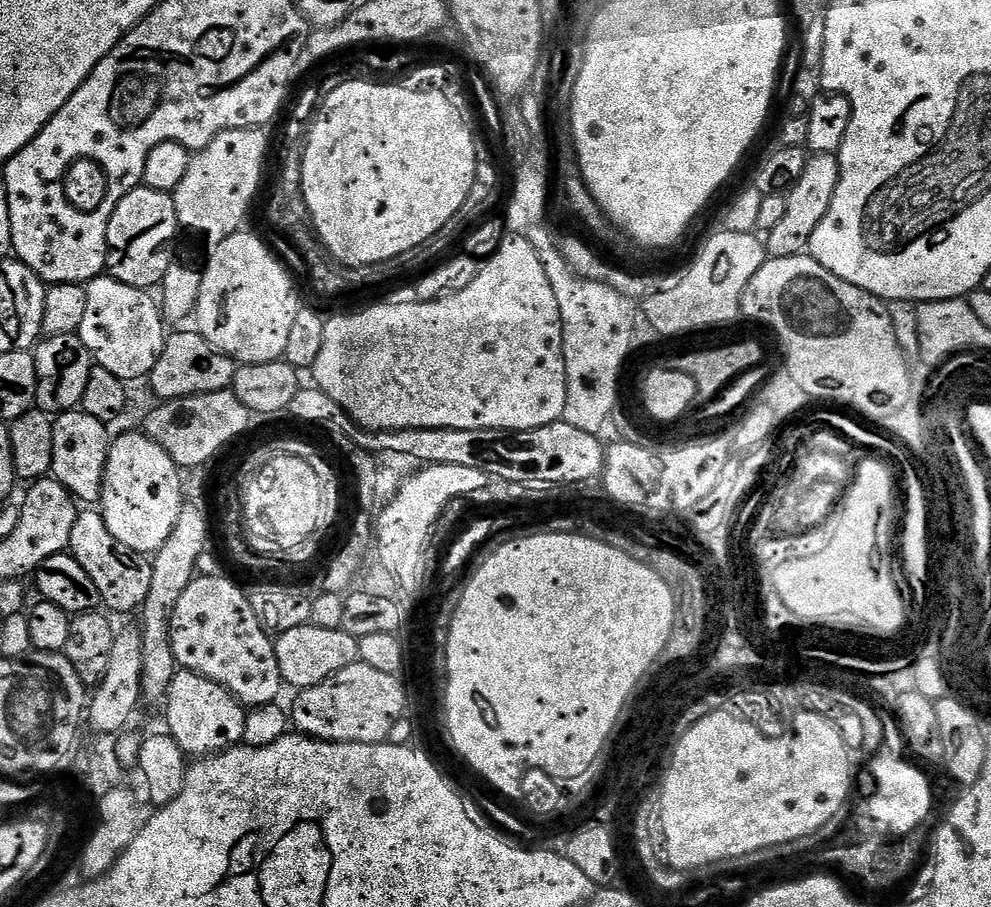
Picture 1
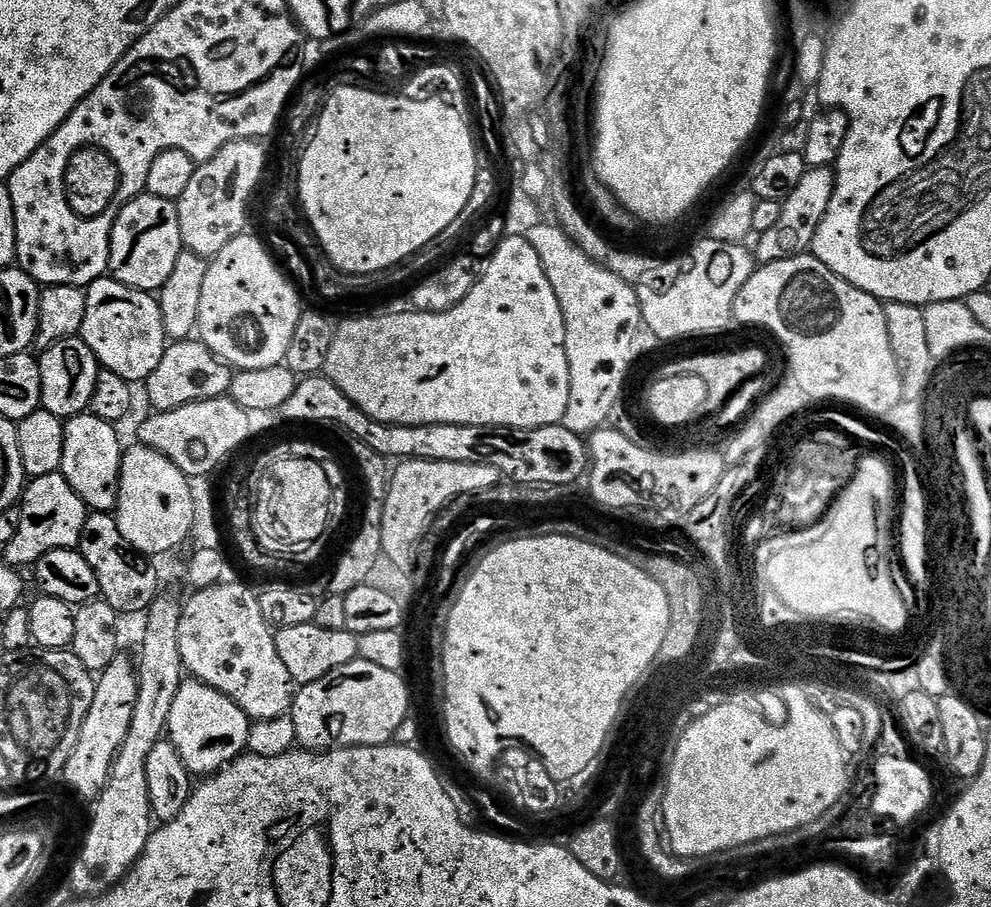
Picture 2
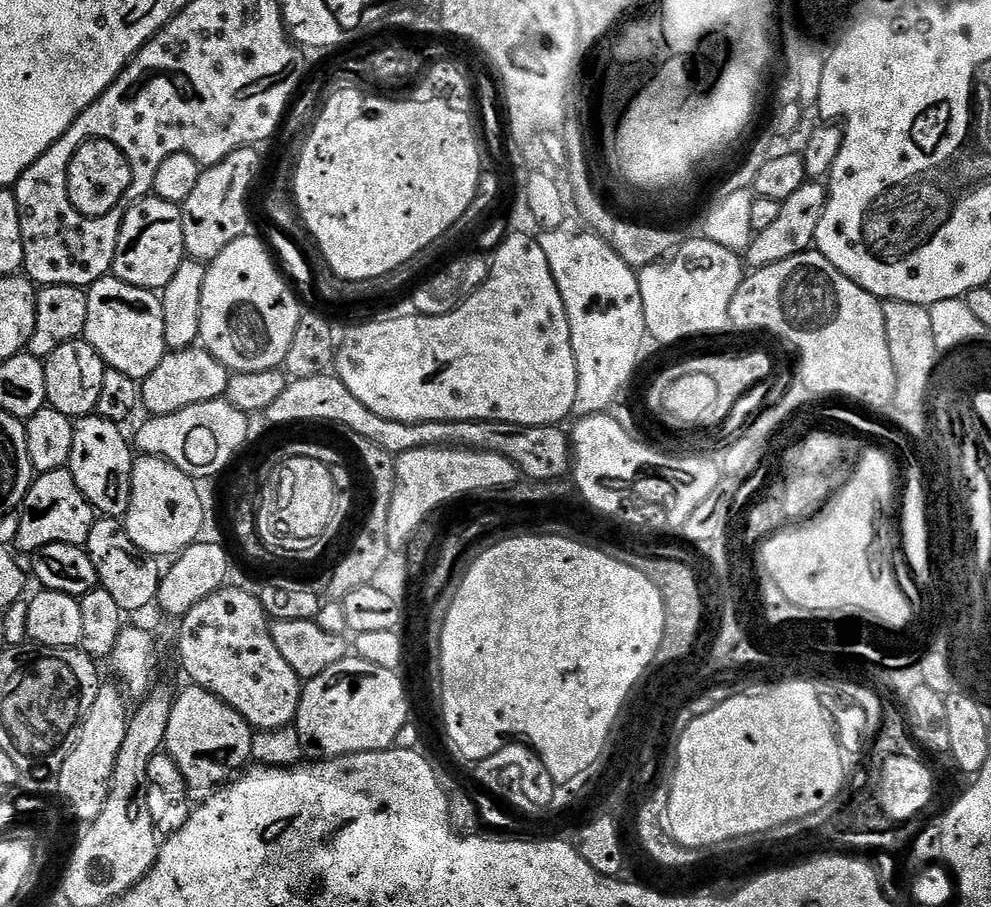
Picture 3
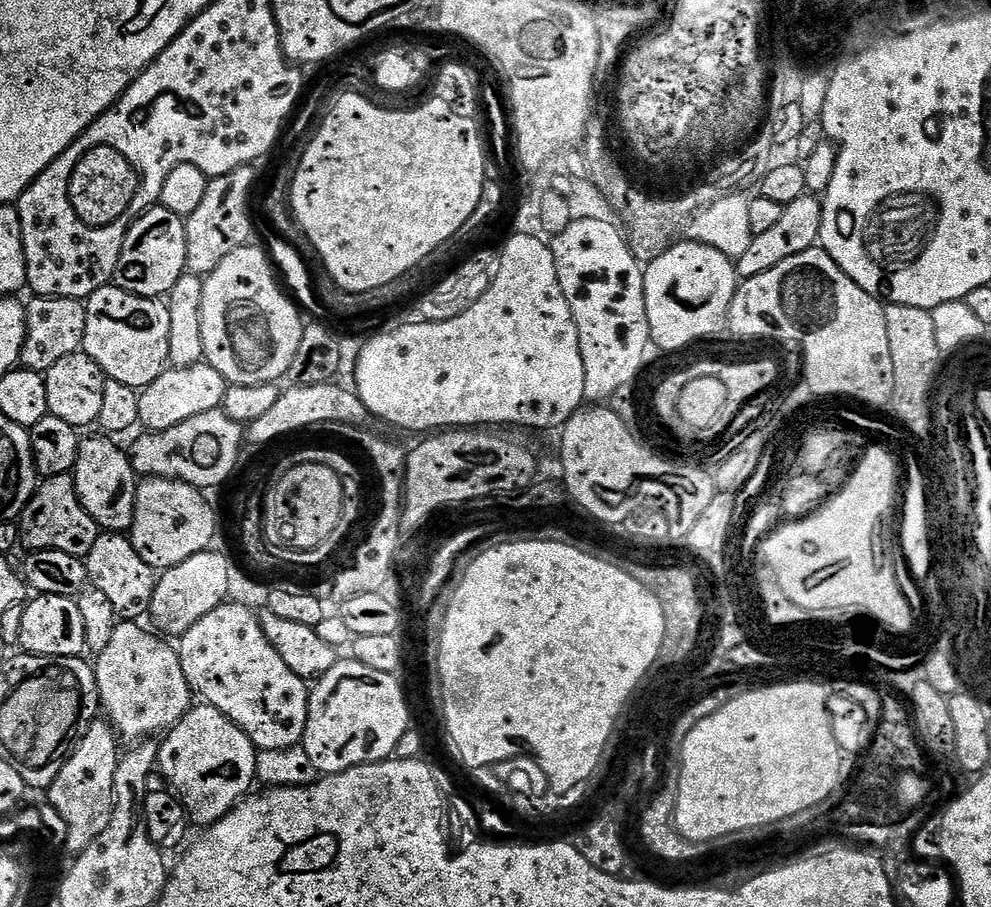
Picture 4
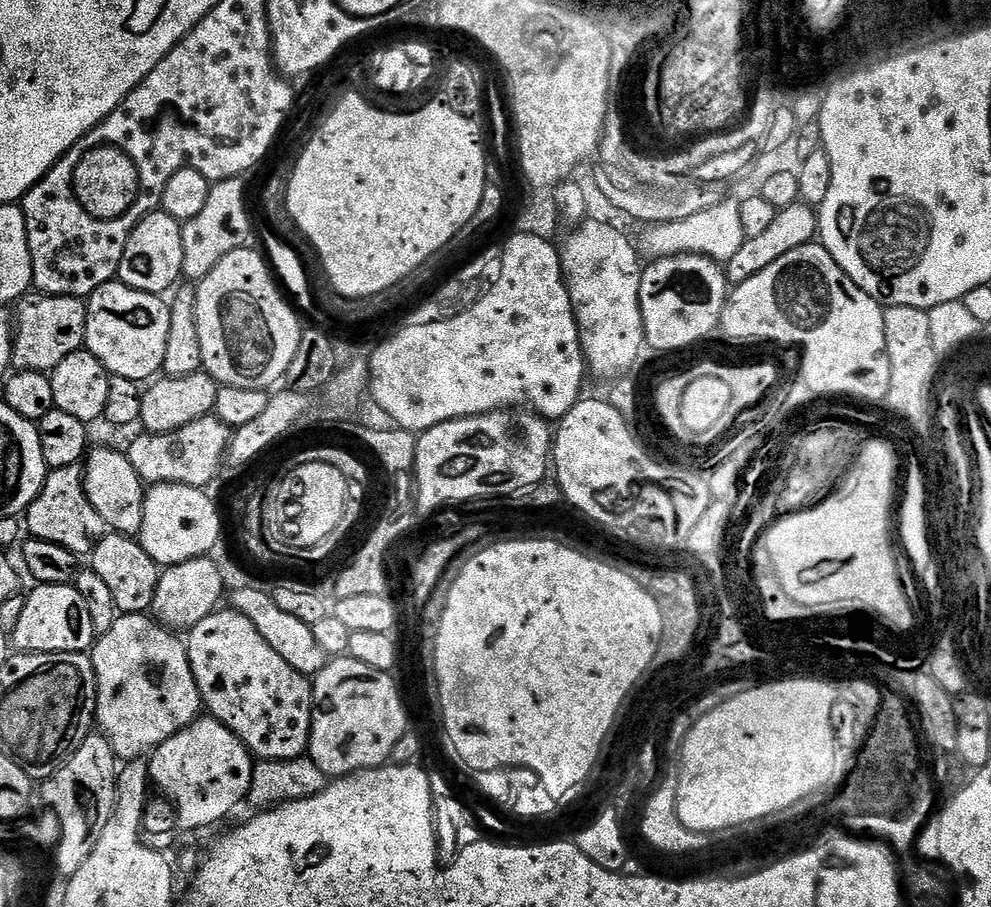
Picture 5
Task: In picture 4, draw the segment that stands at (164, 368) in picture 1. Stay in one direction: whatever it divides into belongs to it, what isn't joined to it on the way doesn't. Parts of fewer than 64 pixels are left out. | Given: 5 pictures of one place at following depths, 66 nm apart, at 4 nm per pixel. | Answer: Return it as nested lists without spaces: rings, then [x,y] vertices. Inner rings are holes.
[[[206,362],[186,366],[185,368],[167,367],[163,374],[154,378],[148,388],[139,393],[140,418],[145,429],[151,432],[160,432],[176,426],[178,422],[192,418],[194,414],[204,414],[206,410],[220,408],[226,398],[228,381]]]

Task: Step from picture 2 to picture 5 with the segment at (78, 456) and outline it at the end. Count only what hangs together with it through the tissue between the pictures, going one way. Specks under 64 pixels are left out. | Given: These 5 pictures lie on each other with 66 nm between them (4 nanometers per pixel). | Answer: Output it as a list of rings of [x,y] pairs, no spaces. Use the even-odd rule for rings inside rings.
[[[93,447],[87,453],[83,470],[84,489],[90,506],[98,510],[105,525],[113,533],[133,538],[139,537],[142,530],[146,485],[134,470],[134,466],[130,466],[127,455],[123,451],[116,451],[113,447]]]

